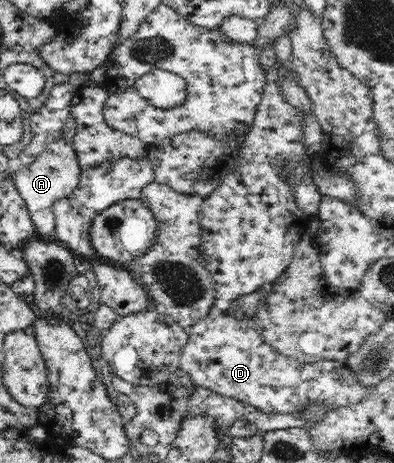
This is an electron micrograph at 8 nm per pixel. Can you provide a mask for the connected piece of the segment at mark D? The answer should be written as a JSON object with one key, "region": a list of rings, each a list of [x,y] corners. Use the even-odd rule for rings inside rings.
{"region":[[[214,303],[205,317],[190,326],[189,334],[189,339],[181,353],[180,368],[190,375],[196,385],[250,403],[263,412],[294,414],[307,401],[313,401],[313,399],[330,403],[332,407],[338,408],[349,403],[357,403],[359,399],[363,399],[367,391],[367,388],[355,382],[355,378],[351,376],[350,367],[344,362],[319,360],[311,362],[311,365],[305,363],[305,367],[297,365],[297,361],[295,365],[277,363],[277,351],[263,341],[254,318],[235,315],[228,308],[219,309]]]}

